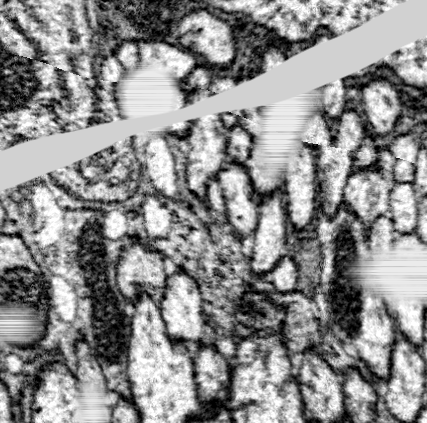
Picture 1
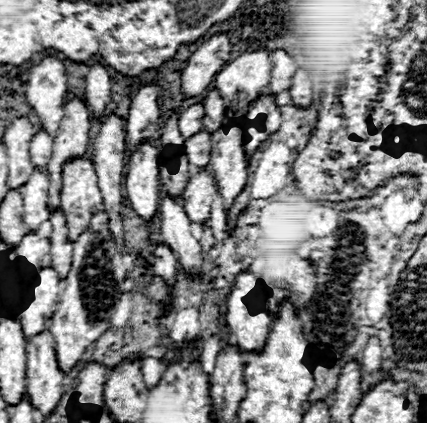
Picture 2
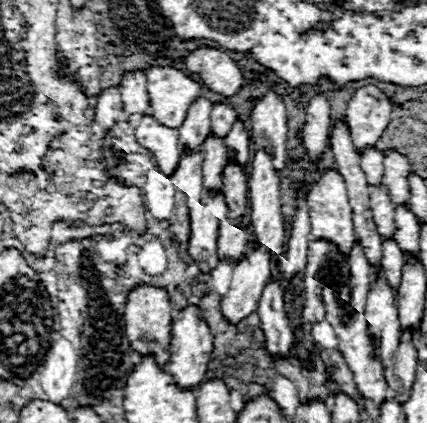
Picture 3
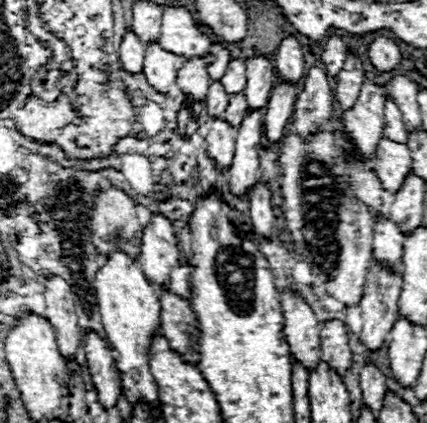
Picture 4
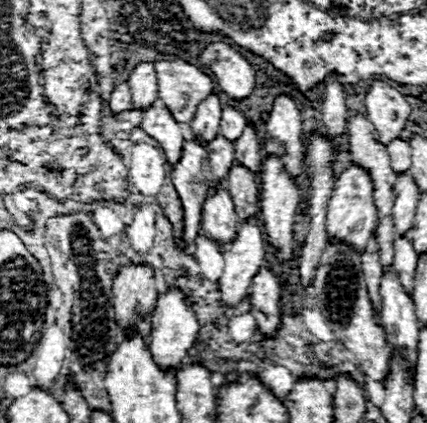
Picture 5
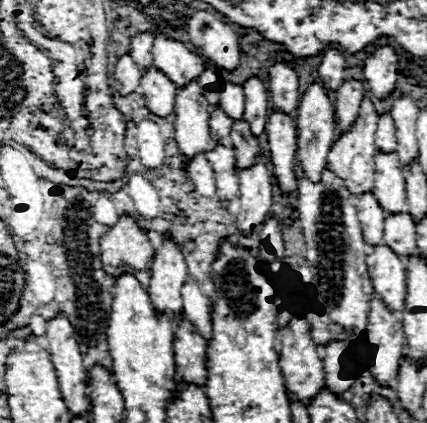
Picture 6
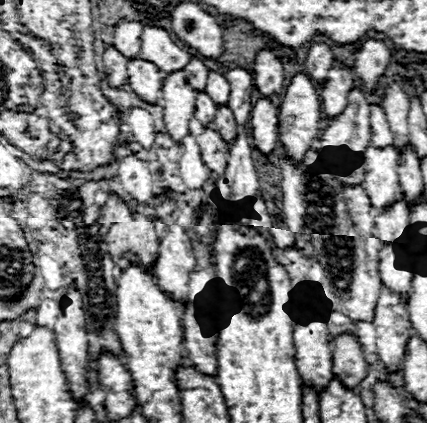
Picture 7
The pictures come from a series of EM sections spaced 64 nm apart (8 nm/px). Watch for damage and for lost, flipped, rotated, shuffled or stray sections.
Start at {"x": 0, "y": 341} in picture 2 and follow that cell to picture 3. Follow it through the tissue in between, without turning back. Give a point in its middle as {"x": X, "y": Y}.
{"x": 422, "y": 410}

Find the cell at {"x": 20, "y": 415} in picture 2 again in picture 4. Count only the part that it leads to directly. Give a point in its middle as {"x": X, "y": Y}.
{"x": 408, "y": 346}

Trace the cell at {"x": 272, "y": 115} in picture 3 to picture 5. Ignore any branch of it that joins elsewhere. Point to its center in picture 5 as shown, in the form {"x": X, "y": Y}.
{"x": 284, "y": 128}

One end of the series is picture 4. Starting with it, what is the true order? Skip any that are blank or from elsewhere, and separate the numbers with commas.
4, 7, 6, 1, 2, 5, 3

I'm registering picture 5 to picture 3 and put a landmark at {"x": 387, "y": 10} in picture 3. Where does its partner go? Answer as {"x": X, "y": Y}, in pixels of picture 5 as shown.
{"x": 386, "y": 18}

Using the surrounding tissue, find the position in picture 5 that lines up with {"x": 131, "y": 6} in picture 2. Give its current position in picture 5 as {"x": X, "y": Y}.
{"x": 305, "y": 6}

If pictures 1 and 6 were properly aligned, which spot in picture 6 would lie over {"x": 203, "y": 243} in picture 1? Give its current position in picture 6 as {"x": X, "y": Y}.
{"x": 191, "y": 228}

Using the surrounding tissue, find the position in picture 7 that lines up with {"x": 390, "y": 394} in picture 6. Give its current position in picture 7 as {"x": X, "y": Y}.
{"x": 398, "y": 394}

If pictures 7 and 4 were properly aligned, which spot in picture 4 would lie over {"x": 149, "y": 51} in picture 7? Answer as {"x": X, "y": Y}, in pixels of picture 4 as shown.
{"x": 166, "y": 47}

